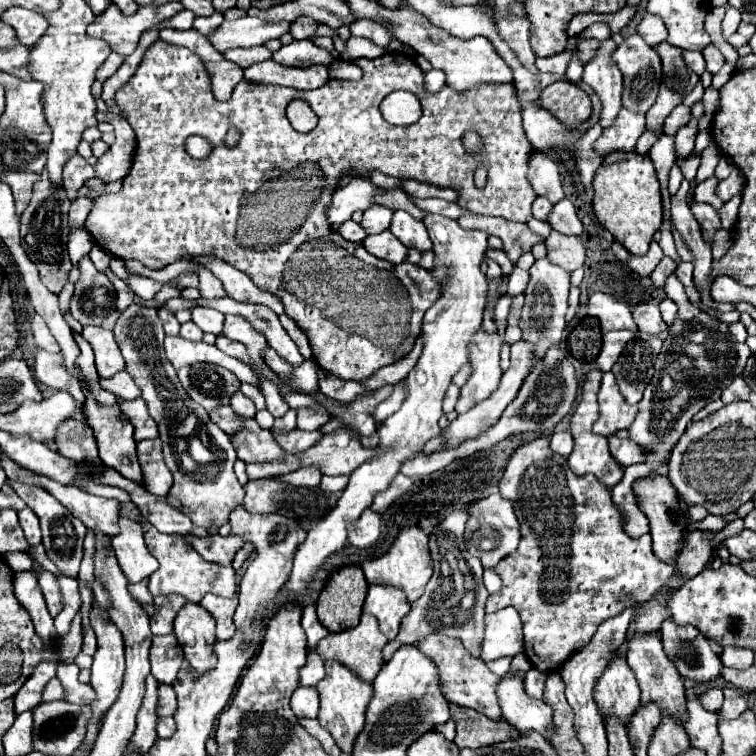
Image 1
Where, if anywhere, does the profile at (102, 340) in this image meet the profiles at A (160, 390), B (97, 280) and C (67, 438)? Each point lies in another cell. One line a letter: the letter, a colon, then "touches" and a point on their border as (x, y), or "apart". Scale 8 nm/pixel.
A: touches (119, 349)
B: touches (92, 324)
C: apart

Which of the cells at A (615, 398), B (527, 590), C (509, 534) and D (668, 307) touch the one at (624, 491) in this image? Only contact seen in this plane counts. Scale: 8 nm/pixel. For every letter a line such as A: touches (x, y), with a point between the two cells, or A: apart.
A: touches (635, 416)
B: touches (623, 518)
C: apart
D: touches (677, 308)

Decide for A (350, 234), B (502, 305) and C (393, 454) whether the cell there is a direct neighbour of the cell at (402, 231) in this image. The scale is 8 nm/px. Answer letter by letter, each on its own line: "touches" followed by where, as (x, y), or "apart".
A: apart
B: apart
C: touches (428, 235)

